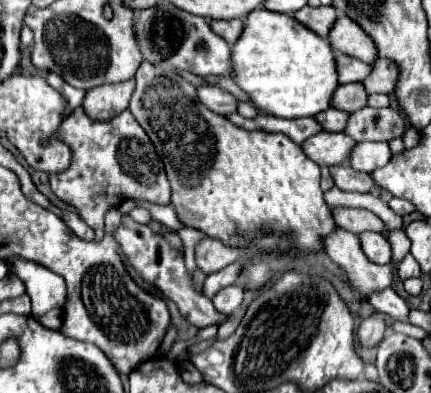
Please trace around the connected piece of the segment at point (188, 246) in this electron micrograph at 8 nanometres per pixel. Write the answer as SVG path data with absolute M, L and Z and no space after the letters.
M183 228L179 230L179 238L183 240L183 246L185 246L185 266L189 272L195 272L197 266L195 266L195 246L199 240L207 238L205 232L197 230L197 228Z

